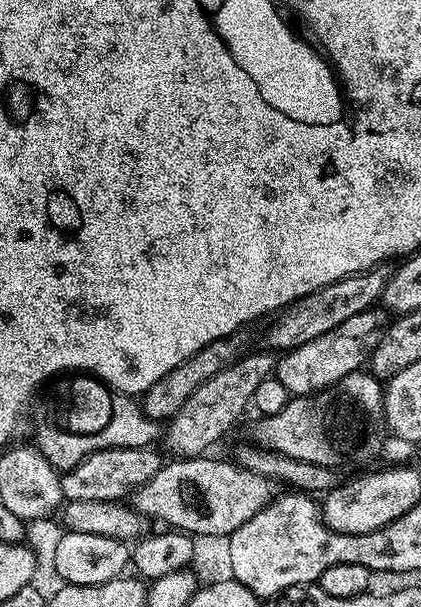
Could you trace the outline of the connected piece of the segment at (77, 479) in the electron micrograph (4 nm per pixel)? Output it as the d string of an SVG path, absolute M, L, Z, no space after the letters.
M136 447L127 449L103 449L91 453L79 465L75 465L70 471L61 475L63 493L68 501L118 501L126 500L132 496L163 465L163 459L156 455L153 447Z

